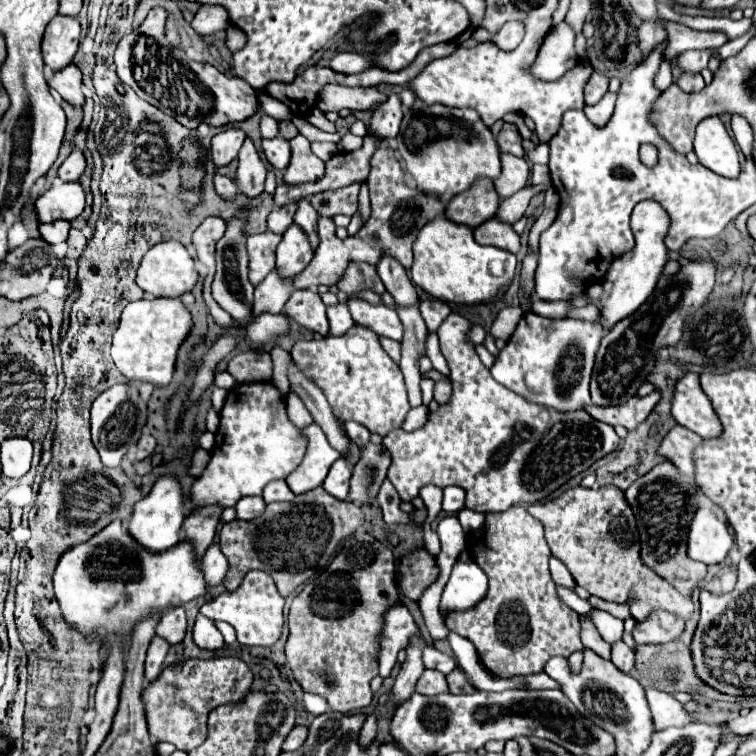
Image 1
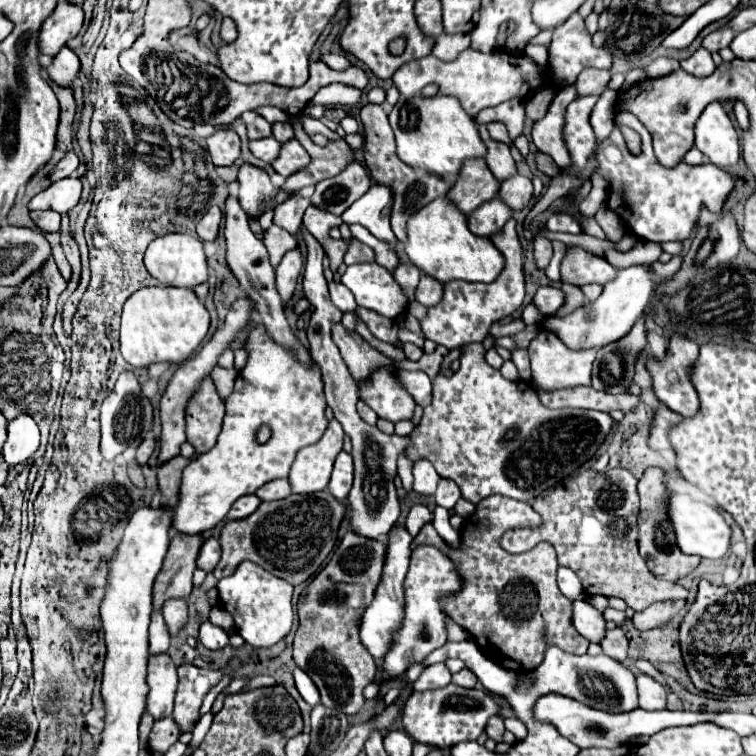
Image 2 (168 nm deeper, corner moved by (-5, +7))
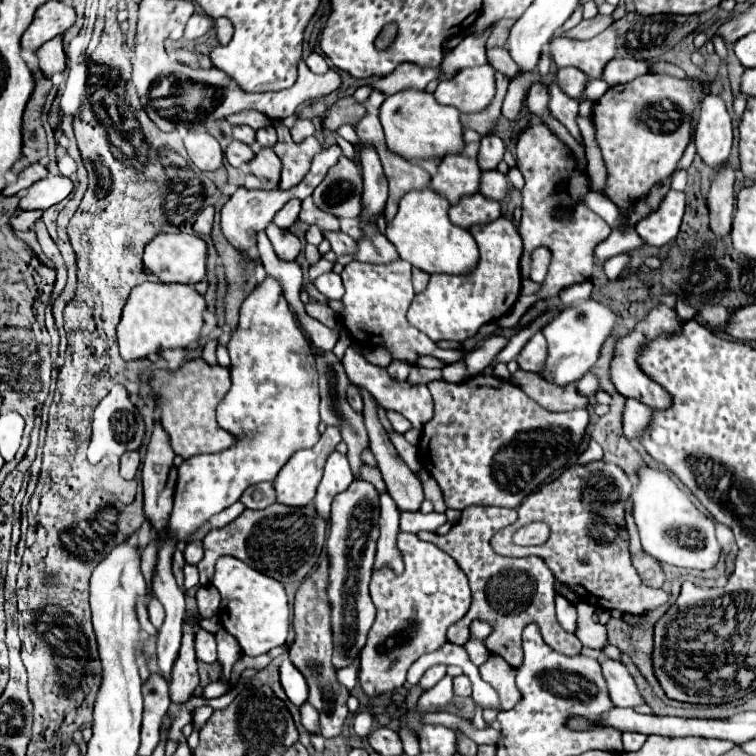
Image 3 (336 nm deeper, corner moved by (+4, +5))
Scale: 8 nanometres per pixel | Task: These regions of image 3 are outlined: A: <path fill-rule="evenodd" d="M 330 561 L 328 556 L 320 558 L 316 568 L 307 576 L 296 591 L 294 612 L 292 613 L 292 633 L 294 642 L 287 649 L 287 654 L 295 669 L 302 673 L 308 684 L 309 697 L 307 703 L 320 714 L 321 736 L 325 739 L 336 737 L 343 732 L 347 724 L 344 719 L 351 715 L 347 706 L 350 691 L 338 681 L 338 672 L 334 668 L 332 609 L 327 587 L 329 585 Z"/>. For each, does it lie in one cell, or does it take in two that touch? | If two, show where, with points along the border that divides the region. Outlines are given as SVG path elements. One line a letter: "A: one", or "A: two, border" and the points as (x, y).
A: one

